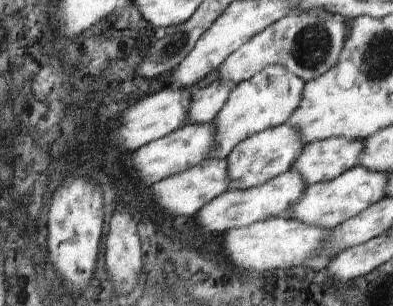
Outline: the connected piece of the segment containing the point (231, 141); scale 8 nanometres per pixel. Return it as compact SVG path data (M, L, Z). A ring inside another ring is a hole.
M279 65L265 67L251 79L237 84L214 120L217 125L217 143L213 143L213 151L209 153L211 158L226 159L245 139L288 122L304 98L306 86L303 79Z

